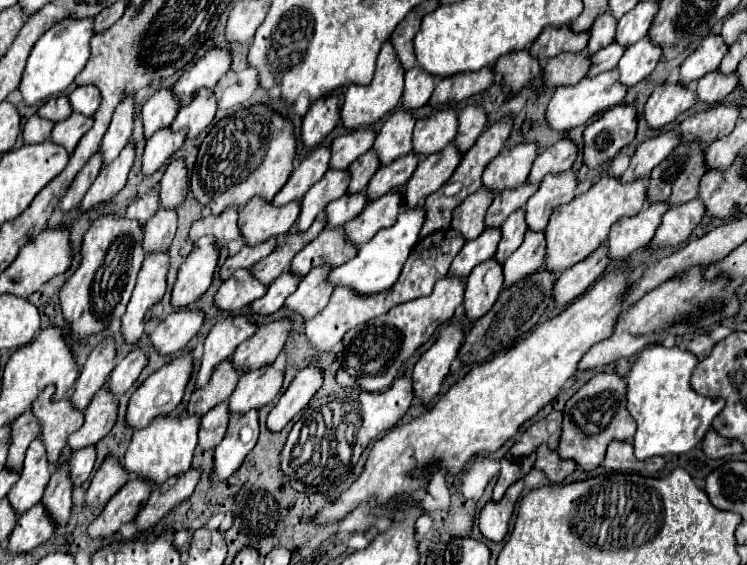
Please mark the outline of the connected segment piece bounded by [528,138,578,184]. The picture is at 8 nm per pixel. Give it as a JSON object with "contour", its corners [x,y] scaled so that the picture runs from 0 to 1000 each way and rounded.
{"contour":[[[752,244],[744,255],[739,255],[736,262],[731,262],[712,294],[710,315],[707,322],[723,322],[734,304],[755,304],[760,297],[766,297],[768,283],[774,273],[774,258],[768,248],[763,244]]]}

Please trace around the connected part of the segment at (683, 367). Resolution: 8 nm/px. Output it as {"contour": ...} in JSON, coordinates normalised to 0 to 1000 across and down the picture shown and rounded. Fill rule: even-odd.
{"contour":[[[867,612],[862,616],[838,662],[838,722],[851,743],[849,807],[867,814],[873,807],[913,804],[937,786],[953,743],[969,722],[967,704],[942,704],[924,687],[926,651],[934,637],[921,619]]]}

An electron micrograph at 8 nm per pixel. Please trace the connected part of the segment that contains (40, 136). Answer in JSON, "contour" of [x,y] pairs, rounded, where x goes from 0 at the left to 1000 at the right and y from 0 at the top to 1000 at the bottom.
{"contour":[[[46,202],[43,209],[37,209],[37,216],[32,223],[32,251],[35,255],[54,255],[54,251],[64,248],[70,227],[72,227],[70,212],[62,212],[62,209],[54,209]]]}

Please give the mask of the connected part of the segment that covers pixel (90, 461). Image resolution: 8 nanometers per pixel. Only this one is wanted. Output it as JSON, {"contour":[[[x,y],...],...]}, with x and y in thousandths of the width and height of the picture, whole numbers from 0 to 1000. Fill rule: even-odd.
{"contour":[[[115,789],[115,793],[96,800],[96,807],[94,807],[94,846],[96,846],[99,860],[107,860],[110,853],[115,853],[120,846],[123,828],[126,828],[126,814],[129,814],[126,789]]]}

